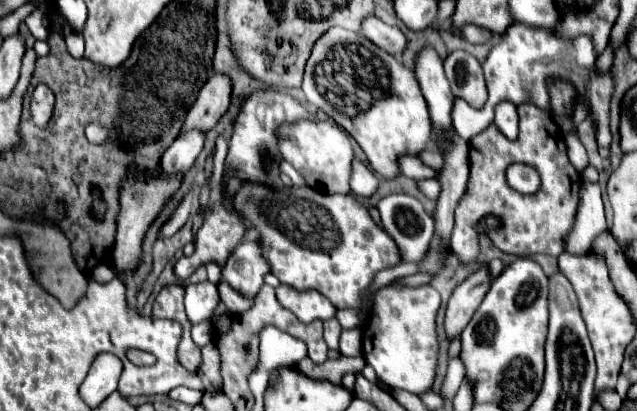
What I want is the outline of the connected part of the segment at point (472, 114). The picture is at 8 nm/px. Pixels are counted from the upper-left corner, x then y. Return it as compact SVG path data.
M514 23L502 41L494 45L482 63L486 86L488 89L488 99L482 109L472 109L468 107L462 99L456 99L454 111L452 111L452 121L456 127L456 133L470 143L474 135L480 131L488 129L494 121L494 107L500 101L510 101L514 105L522 105L524 101L532 99L542 111L548 111L548 115L554 117L552 107L550 107L550 93L548 85L552 79L562 79L572 83L576 89L576 103L584 99L588 109L592 111L592 121L596 127L596 141L600 147L610 147L612 143L612 133L610 133L610 99L614 93L614 77L612 69L610 71L598 71L596 67L596 51L592 45L592 39L586 35L576 37L576 39L564 39L554 35L548 29L538 29L530 27L524 23Z

